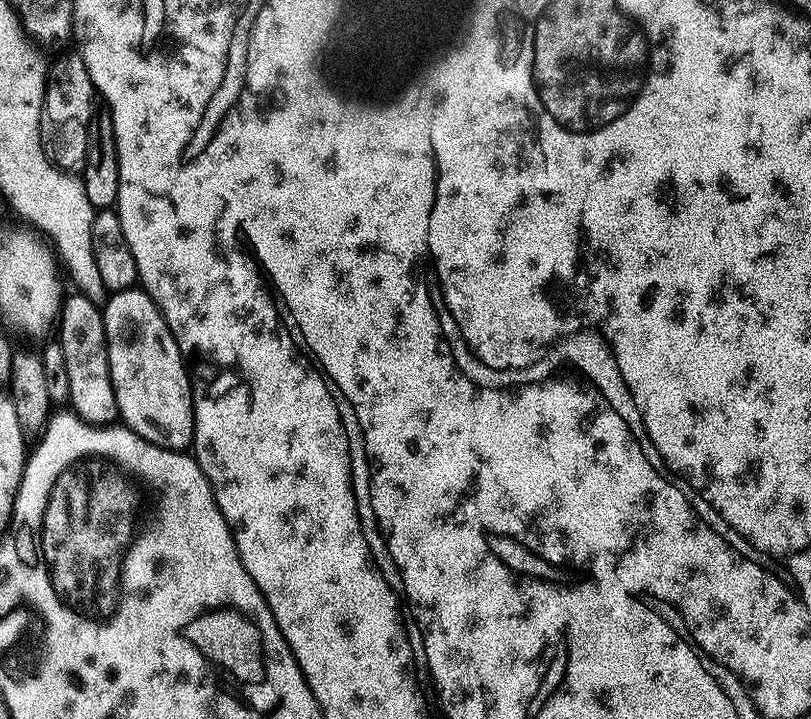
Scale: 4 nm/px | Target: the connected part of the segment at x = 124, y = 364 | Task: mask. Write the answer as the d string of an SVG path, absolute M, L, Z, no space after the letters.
M137 286L111 293L102 311L108 343L110 378L116 395L116 410L124 427L146 438L146 442L154 446L173 448L175 452L191 449L194 434L194 410L192 409L190 369L183 354L178 350L178 342L174 342L174 334L170 334L170 326L166 326L164 316L158 310L158 306L143 288Z

